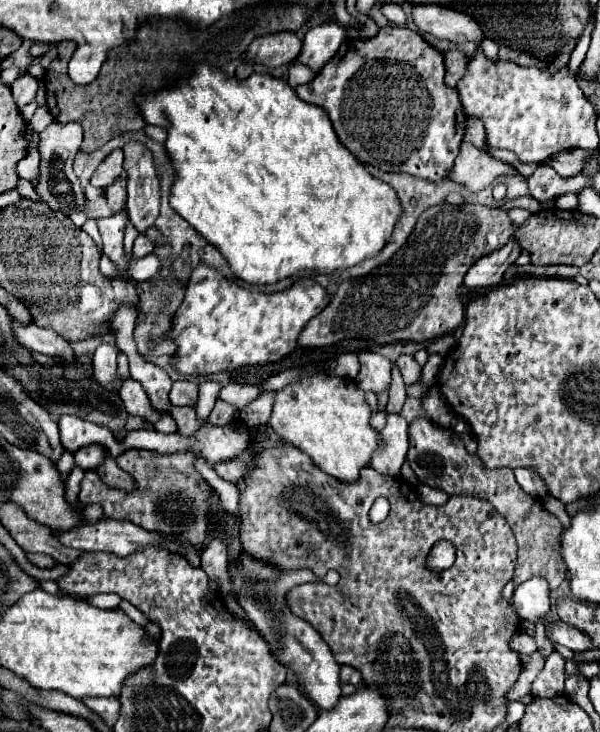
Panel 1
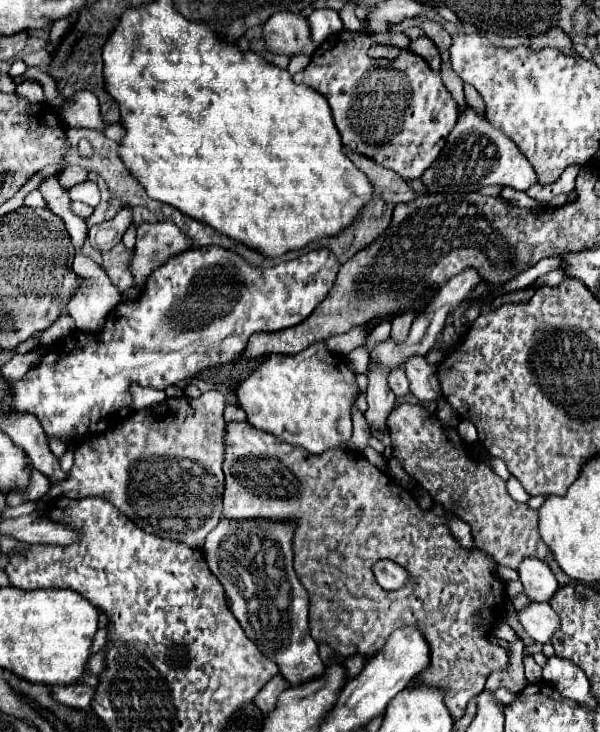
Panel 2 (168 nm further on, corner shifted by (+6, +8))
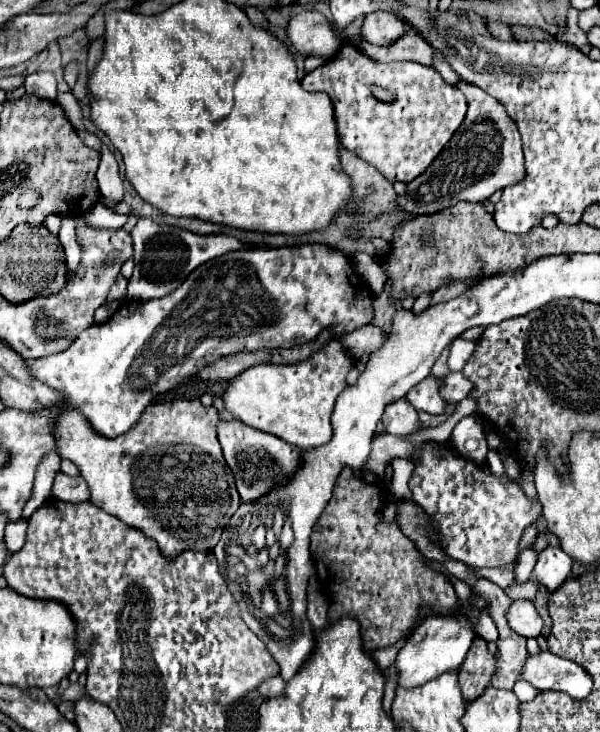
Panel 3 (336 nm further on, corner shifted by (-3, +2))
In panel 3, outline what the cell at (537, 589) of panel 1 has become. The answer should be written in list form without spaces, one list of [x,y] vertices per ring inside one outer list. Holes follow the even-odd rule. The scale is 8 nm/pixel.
[[[548,545],[538,557],[534,575],[548,591],[554,591],[568,579],[572,563],[574,561],[562,551],[562,547]]]

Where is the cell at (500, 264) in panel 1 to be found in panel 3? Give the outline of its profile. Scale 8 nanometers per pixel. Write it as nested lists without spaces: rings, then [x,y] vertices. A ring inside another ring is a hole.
[[[366,325],[366,327],[360,327],[352,333],[348,333],[348,335],[342,335],[340,341],[352,357],[360,357],[366,351],[374,353],[376,349],[380,349],[384,339],[386,339],[386,333],[380,327]]]

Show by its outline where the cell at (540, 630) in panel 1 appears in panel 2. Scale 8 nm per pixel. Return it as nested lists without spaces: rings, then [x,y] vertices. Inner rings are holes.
[[[531,655],[523,657],[523,665],[525,665],[525,677],[529,683],[535,683],[541,680],[542,667],[539,666]]]

